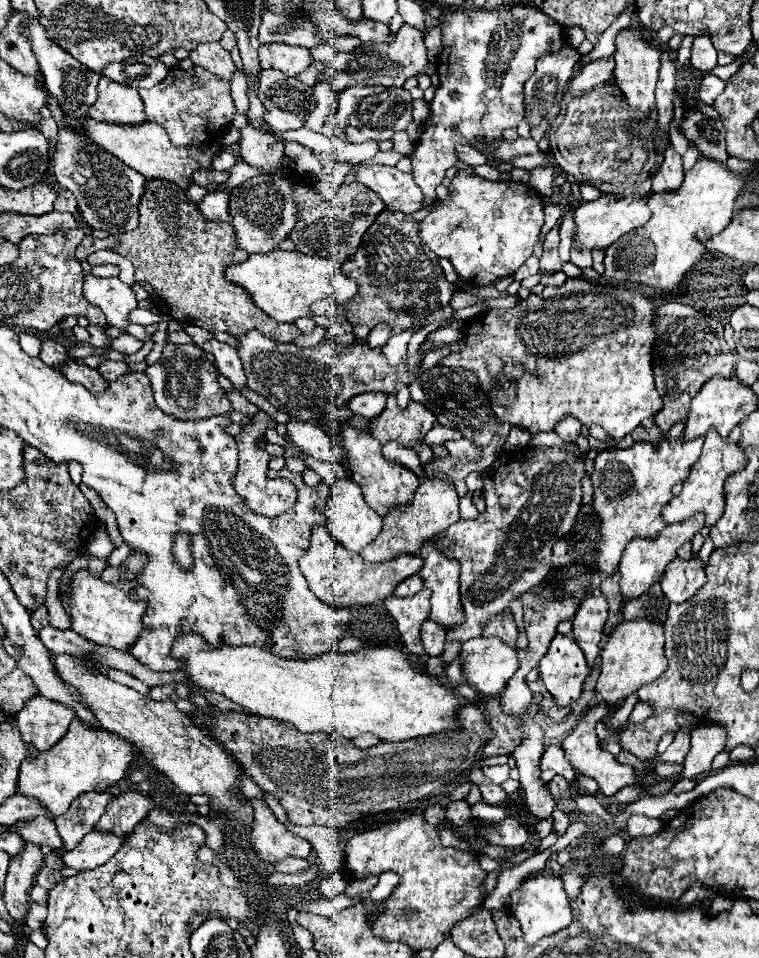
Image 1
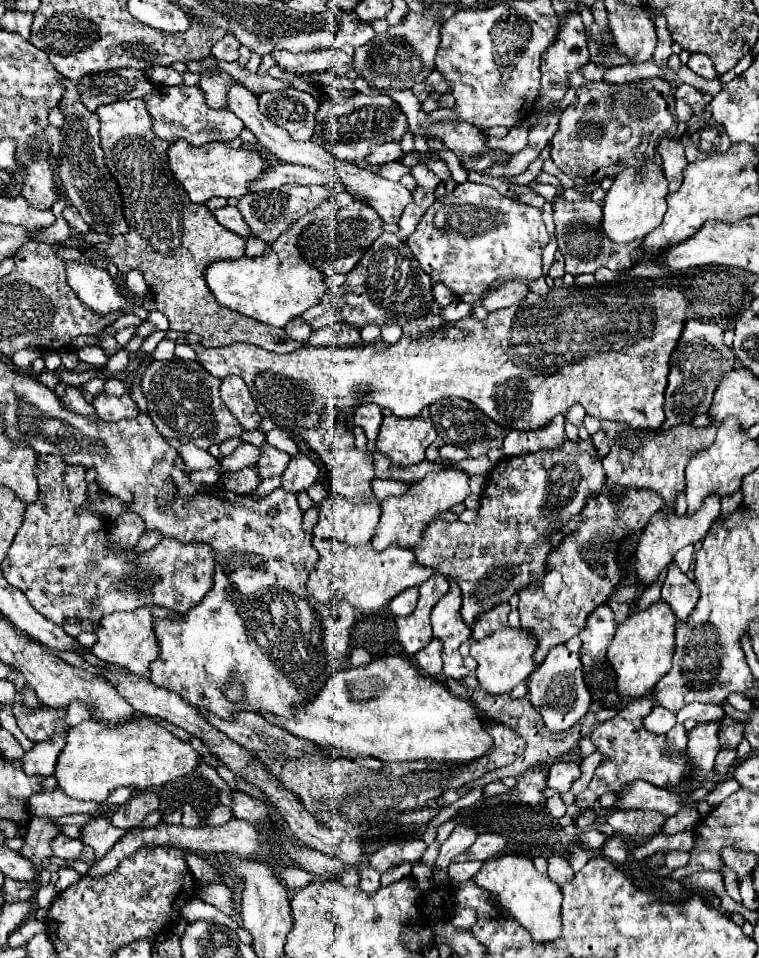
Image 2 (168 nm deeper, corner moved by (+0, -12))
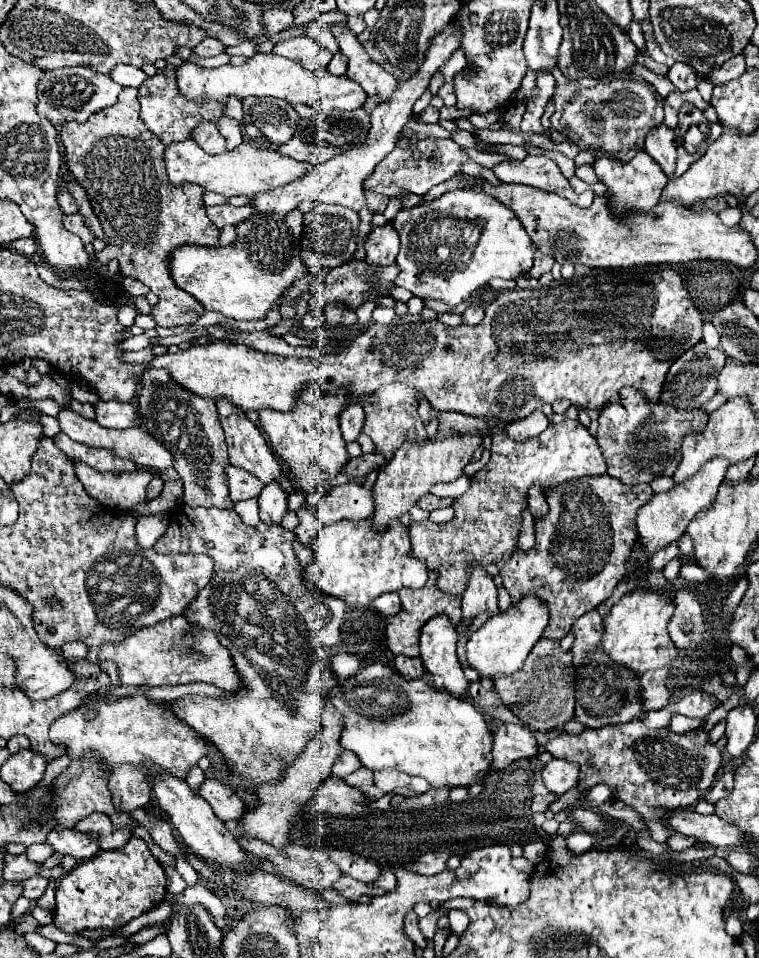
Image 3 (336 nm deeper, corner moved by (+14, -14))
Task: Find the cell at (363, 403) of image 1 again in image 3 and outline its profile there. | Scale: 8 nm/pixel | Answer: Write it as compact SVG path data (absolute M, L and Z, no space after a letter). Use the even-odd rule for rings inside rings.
M348 405L342 411L342 415L340 415L340 427L342 427L342 435L344 435L346 443L356 441L358 433L364 427L364 421L366 421L366 413L364 413L362 405Z

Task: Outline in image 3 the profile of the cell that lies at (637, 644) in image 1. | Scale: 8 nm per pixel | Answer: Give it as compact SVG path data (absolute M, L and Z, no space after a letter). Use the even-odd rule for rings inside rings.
M632 591L624 595L604 617L604 635L602 635L604 653L622 667L626 667L628 671L632 671L634 675L668 667L678 657L678 649L674 647L666 631L672 611L674 607L668 595L664 593Z

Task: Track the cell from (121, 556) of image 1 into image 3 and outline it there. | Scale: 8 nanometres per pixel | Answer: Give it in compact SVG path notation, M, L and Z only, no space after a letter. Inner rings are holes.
M150 515L150 517L140 517L136 523L136 541L140 547L152 547L158 537L166 531L168 519L166 515Z

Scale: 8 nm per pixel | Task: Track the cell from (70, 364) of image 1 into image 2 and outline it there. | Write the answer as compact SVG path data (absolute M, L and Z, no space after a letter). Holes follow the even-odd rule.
M100 393L94 399L94 407L96 407L98 417L102 421L108 421L108 423L122 421L122 419L132 419L132 417L138 415L138 405L130 397L130 393L124 393L122 397Z

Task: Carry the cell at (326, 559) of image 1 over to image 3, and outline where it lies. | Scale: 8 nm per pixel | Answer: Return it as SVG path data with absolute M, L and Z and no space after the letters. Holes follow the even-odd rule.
M370 521L358 523L358 527L354 527L354 523L336 523L334 527L324 527L312 539L312 549L314 549L314 557L304 569L304 581L310 587L314 587L330 597L342 599L344 603L348 603L352 607L364 607L388 591L400 591L402 587L422 587L428 579L426 565L408 555L410 553L410 539L408 539L406 525L402 525L400 521L394 523L394 527L390 527L390 531L382 533L382 535L378 535L370 527Z

